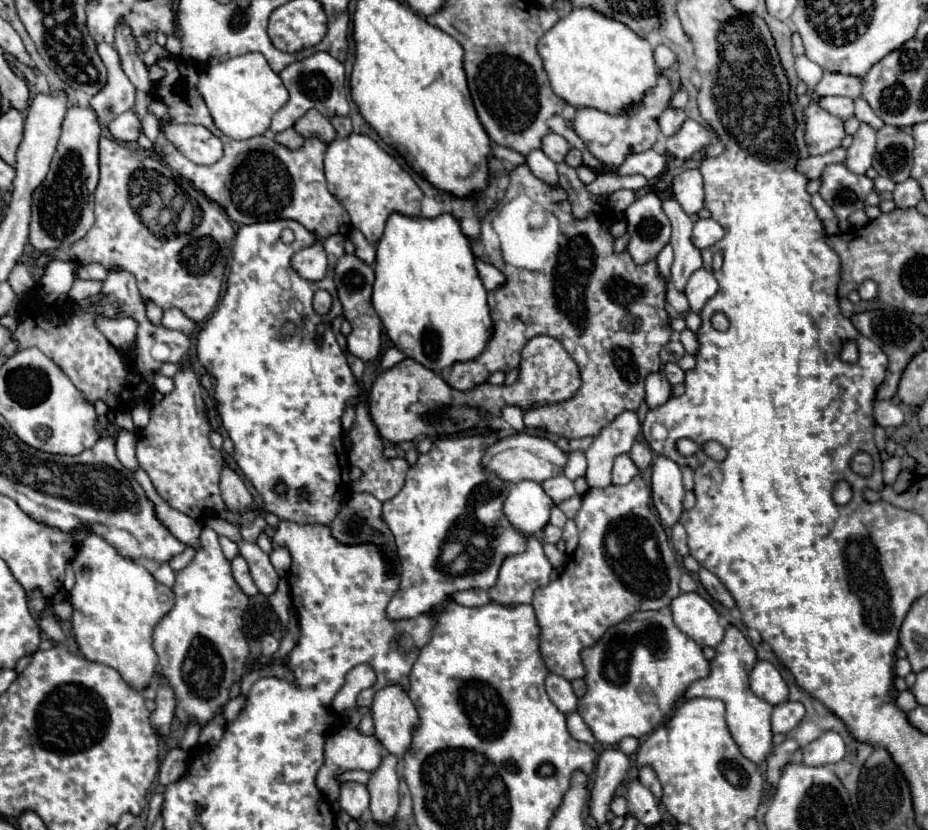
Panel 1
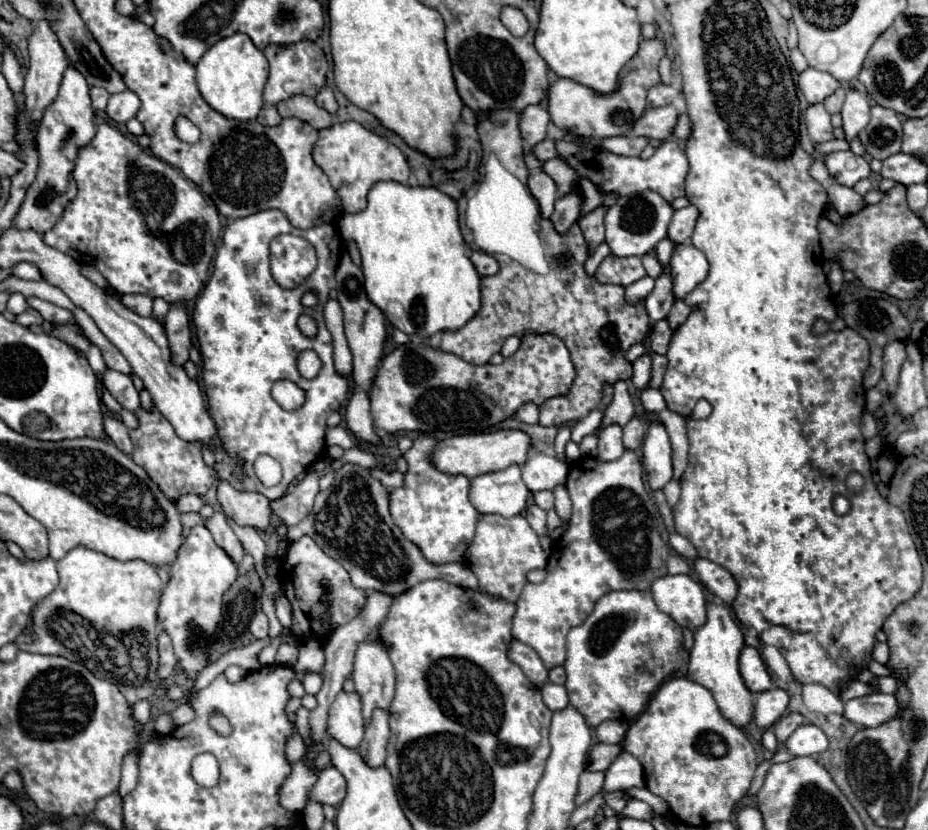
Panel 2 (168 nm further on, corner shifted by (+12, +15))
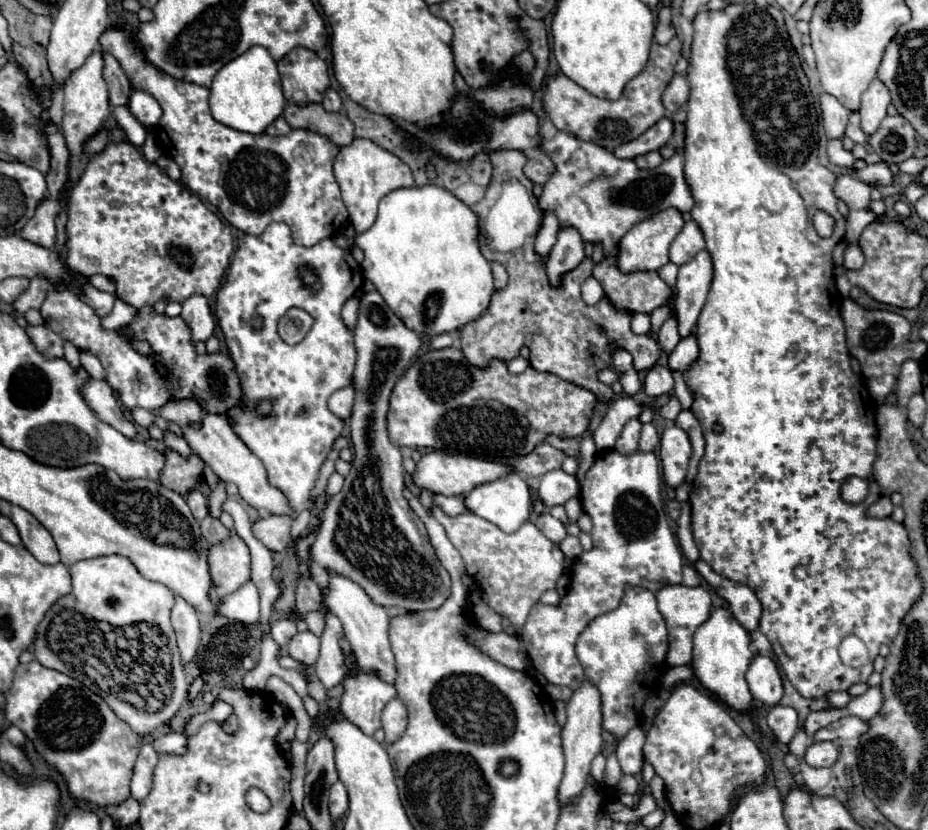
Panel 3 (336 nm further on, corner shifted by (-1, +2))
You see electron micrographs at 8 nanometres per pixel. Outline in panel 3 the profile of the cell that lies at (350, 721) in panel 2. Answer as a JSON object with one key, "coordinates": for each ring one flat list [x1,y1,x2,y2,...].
{"coordinates":[[358,673,358,677,344,677,344,695,340,701,340,709,344,717,354,723,362,733,374,735,380,727,380,715,384,705,396,697,396,689,390,683,384,683,376,675]]}

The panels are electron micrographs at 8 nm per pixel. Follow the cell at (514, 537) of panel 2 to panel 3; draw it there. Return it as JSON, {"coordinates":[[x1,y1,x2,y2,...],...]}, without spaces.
{"coordinates":[[432,505,430,513,444,525,448,539,460,551,466,563,466,573,484,591,484,601,496,613,508,617,516,629,520,629,526,623,532,605,540,601,544,591,554,589,558,577,564,571,564,553,560,547,552,545,552,541,548,541,544,533,540,533,540,529,536,529,532,523,524,523,514,533,504,533,500,527,476,515,448,517,438,505]]}

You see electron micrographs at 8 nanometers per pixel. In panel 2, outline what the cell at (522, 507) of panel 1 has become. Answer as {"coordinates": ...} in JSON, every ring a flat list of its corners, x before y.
{"coordinates":[[513,464,499,472,471,478,469,500,481,514,517,516,525,510,529,490,521,478,521,466]]}

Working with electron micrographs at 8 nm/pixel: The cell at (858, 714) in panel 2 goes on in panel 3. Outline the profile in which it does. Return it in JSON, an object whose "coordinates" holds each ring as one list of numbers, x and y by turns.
{"coordinates":[[842,717,840,721,834,721,832,725,820,729,814,739,816,741,848,741,848,739,860,739,868,731,868,721,860,717]]}

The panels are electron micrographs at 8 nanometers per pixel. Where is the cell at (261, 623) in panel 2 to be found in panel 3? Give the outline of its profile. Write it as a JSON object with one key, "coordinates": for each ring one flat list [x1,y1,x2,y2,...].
{"coordinates":[[288,619,276,621,276,623,272,623,270,635,272,635,272,639,274,639,280,647,286,647,288,641,296,635,296,623,294,623,294,621,288,621]]}

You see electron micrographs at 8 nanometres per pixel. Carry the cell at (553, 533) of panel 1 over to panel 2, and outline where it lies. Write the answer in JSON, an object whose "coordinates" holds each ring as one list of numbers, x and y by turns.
{"coordinates":[[531,504,527,510,525,510,525,520,529,522,529,526,539,534,539,536,547,536,547,512,543,508,539,508,537,504]]}

